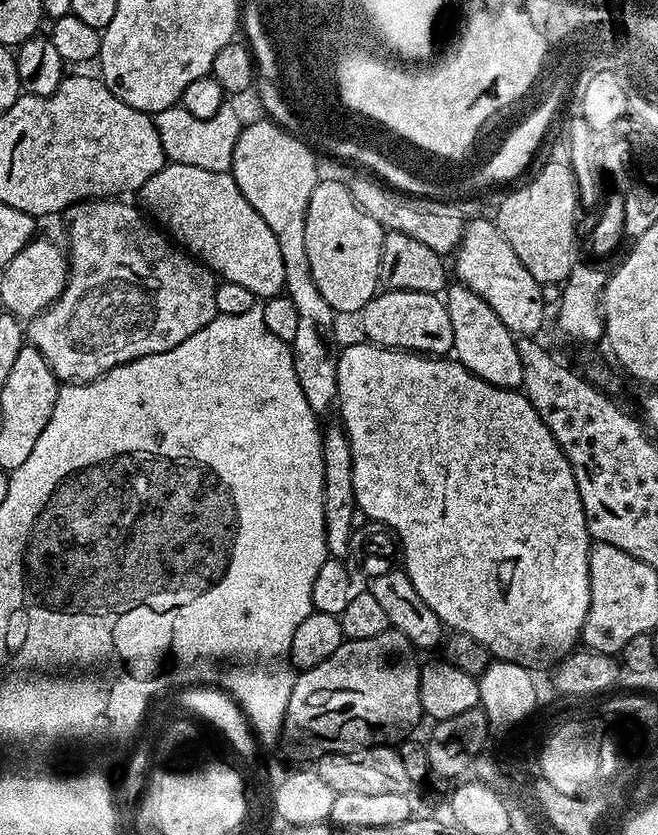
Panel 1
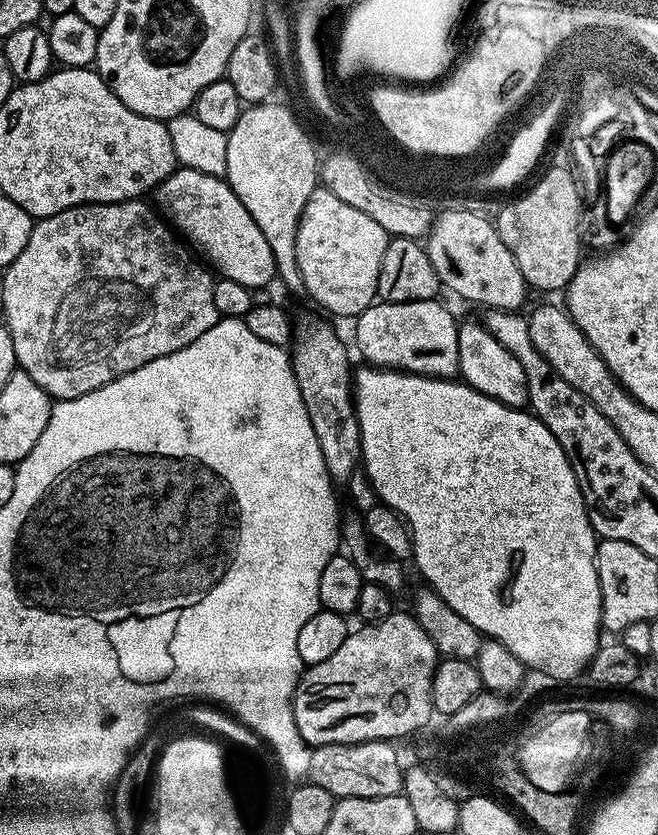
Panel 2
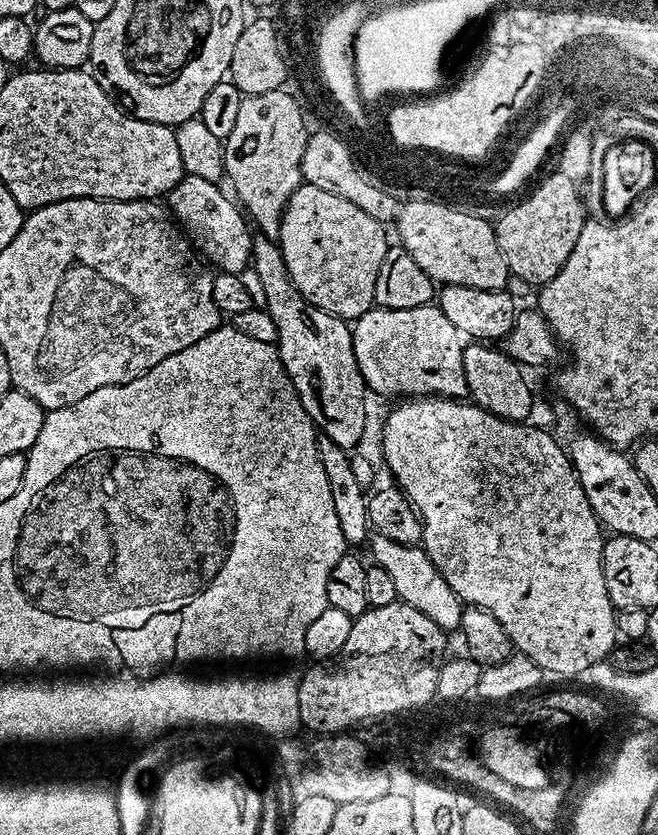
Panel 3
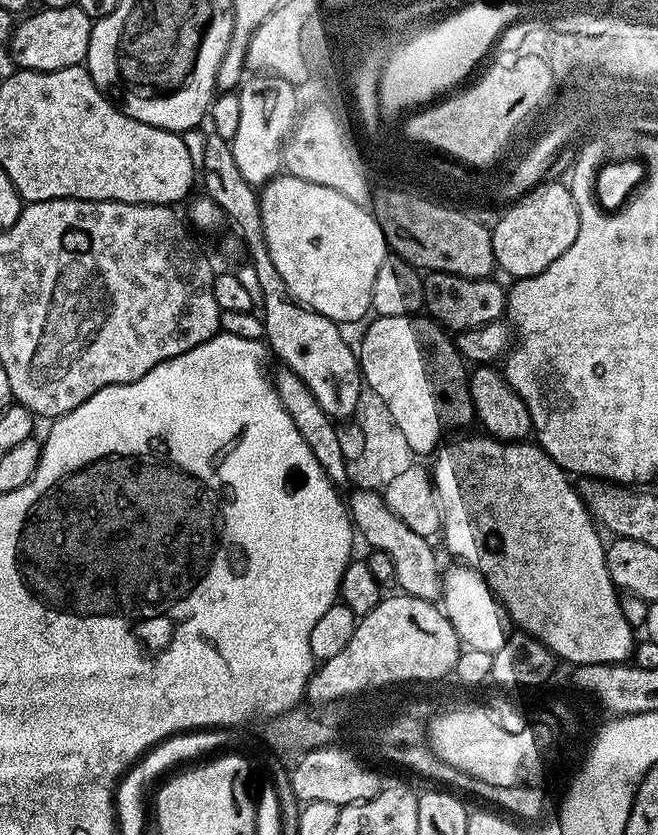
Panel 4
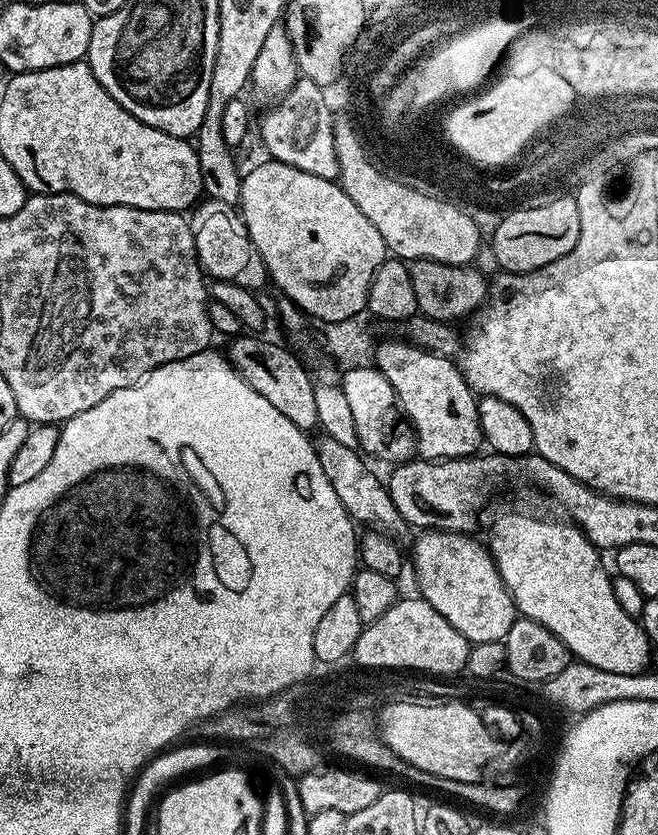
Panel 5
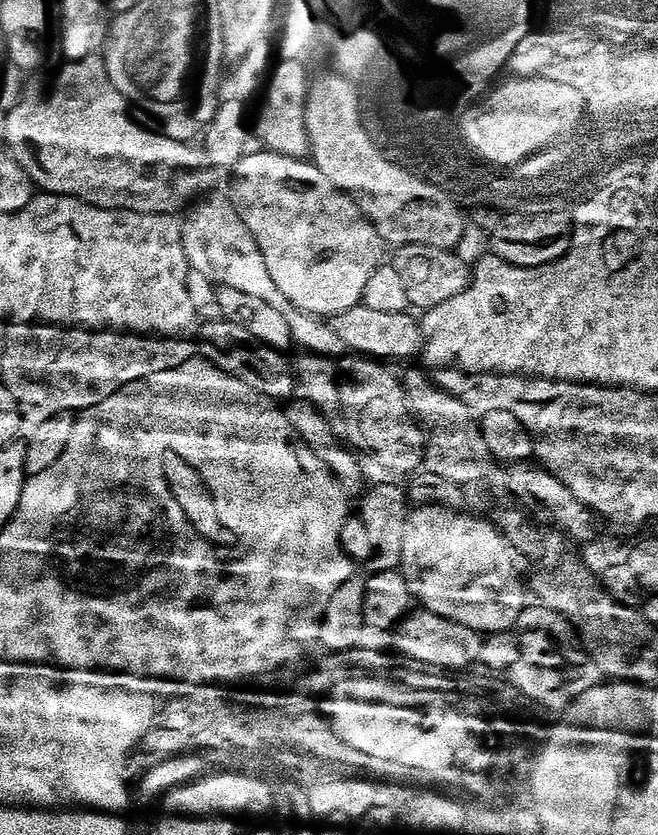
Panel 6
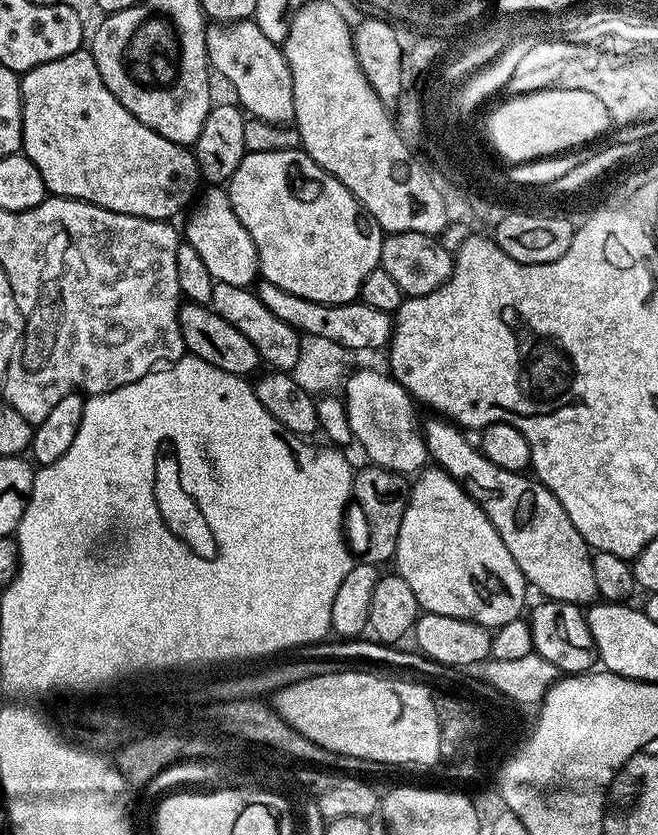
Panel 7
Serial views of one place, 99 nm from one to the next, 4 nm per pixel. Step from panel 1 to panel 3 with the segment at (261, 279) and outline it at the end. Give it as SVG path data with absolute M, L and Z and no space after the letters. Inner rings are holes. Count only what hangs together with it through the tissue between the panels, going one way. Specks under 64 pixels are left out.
M185 175L168 193L166 204L179 227L191 240L192 247L209 265L217 264L215 267L219 271L240 274L249 267L254 232L237 201L222 189L220 184L212 184L206 178Z

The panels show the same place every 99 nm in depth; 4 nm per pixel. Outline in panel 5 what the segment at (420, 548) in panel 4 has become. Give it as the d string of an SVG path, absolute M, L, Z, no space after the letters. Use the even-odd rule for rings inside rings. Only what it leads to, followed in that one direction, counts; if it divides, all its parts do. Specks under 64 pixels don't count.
M325 434L320 438L321 440L317 439L314 444L318 462L322 462L322 470L326 474L326 478L330 478L330 486L334 486L334 494L338 494L338 502L342 502L348 515L357 525L373 524L376 527L373 529L383 530L393 537L400 538L400 535L406 531L406 525L402 514L398 514L398 506L394 506L394 502L390 498L387 483L383 479L379 480L368 469L367 462L363 460L365 457L356 448L344 446Z

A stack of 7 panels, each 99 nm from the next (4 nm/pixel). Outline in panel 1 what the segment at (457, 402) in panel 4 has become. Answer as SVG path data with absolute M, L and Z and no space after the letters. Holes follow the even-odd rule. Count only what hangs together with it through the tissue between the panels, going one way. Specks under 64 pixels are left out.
M418 290L377 291L370 302L358 314L360 328L364 331L363 339L369 344L377 344L379 348L402 348L405 352L418 352L426 356L443 357L452 352L454 342L454 326L450 326L448 305L437 294L426 294Z

